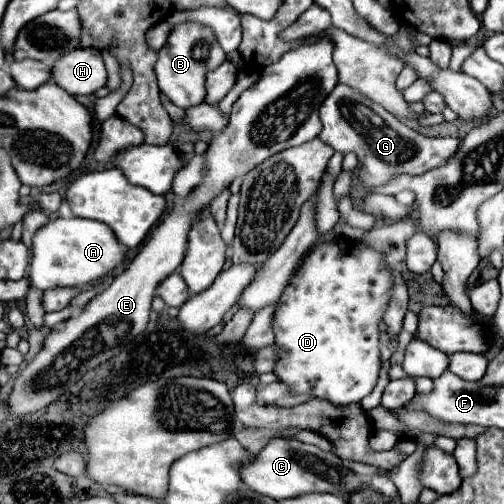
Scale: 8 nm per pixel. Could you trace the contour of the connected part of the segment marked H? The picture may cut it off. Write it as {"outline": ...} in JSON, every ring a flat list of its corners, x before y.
{"outline":[[75,48,67,52,67,56,61,56,55,62,51,78,57,86,71,92,73,96,93,94,107,82,101,52,95,48]]}

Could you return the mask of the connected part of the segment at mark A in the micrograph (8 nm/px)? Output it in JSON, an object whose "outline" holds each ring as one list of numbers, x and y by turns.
{"outline":[[53,218,33,234,29,278,31,288,51,290,61,286,83,288,111,274,125,258,123,246,115,240,113,230,97,220]]}

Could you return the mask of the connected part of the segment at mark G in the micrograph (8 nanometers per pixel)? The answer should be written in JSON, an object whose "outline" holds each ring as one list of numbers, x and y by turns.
{"outline":[[347,84,335,86,335,90,325,98,323,106,319,108,319,114,323,122,319,140,323,140,335,152,357,154,357,176,367,194,373,194,375,188,391,182,403,172,423,174,431,168,441,166,459,146,459,138,429,138,415,132,393,114,389,114,383,106,363,96,363,92,355,92]]}

